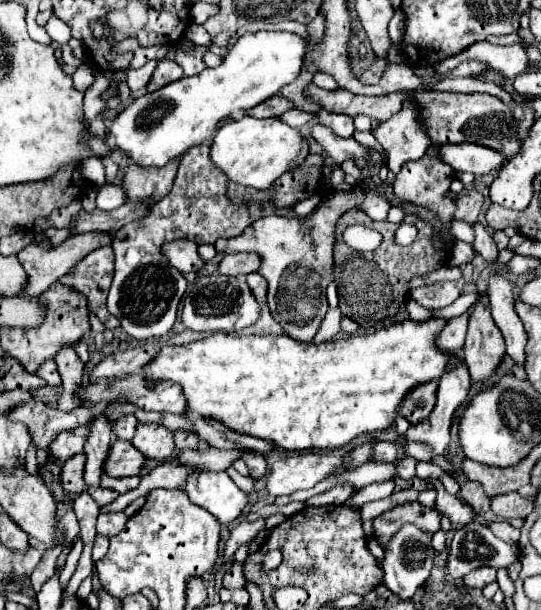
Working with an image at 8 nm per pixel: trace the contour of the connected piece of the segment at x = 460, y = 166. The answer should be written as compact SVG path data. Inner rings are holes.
M444 144L440 148L440 160L450 164L456 172L472 172L472 174L490 174L506 164L506 156L496 150L474 146L474 144Z

